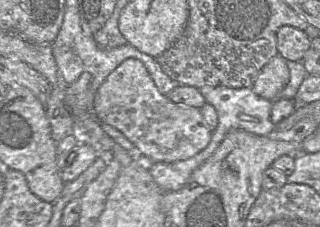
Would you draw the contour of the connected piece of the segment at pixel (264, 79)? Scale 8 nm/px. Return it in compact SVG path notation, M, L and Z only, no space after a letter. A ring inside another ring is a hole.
M277 54L261 69L252 89L260 97L274 101L289 82L287 60Z

